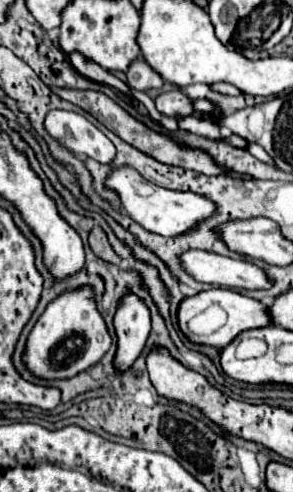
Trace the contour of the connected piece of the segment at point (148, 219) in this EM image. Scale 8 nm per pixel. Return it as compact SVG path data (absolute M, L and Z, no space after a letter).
M116 167L112 169L112 173L106 177L104 185L108 189L112 189L114 193L118 193L120 203L124 207L124 211L144 229L158 233L158 235L180 235L188 229L194 229L200 221L204 221L206 217L210 217L214 213L214 203L202 195L190 193L190 191L170 191L170 189L162 189L150 181L146 181L136 169L132 167Z

